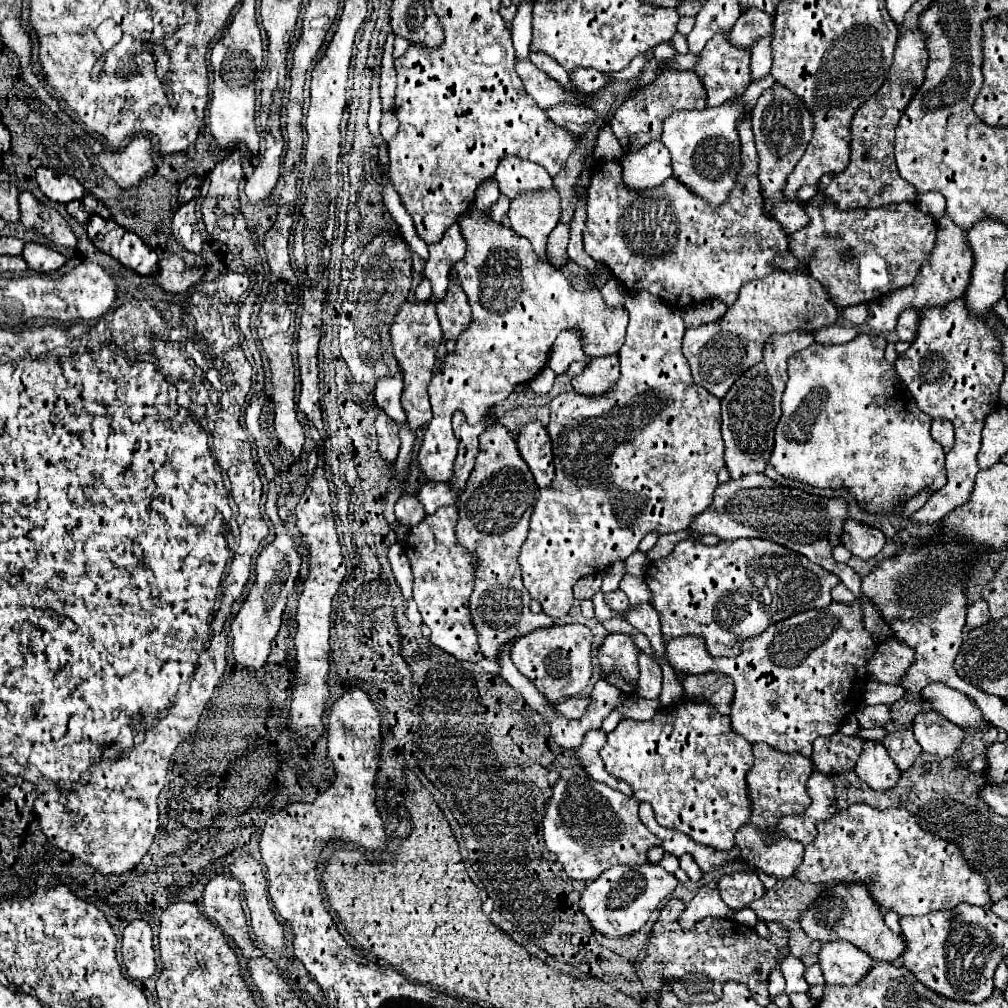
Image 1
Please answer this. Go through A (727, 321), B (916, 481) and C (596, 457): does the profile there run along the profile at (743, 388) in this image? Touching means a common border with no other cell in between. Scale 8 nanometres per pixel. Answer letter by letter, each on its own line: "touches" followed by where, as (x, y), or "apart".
A: touches (762, 355)
B: touches (781, 398)
C: touches (721, 434)

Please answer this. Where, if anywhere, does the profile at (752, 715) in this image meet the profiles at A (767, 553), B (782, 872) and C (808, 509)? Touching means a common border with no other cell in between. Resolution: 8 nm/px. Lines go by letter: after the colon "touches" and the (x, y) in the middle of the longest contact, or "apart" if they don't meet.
A: touches (747, 638)
B: touches (782, 751)
C: touches (864, 623)

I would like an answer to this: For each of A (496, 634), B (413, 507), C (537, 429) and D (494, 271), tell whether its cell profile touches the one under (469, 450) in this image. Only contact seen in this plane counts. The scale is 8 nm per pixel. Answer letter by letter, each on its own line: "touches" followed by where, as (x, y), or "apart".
A: touches (476, 455)
B: apart
C: apart
D: touches (457, 442)

